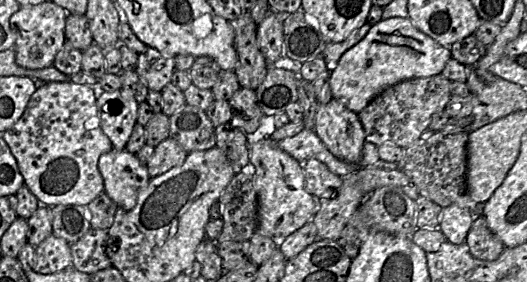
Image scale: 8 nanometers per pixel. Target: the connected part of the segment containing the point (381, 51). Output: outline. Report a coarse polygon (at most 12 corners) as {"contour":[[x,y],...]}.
{"contour":[[408,18],[371,27],[330,75],[359,113],[386,88],[441,74],[449,47]]}

